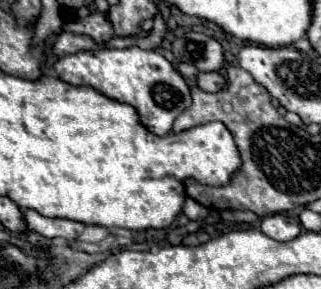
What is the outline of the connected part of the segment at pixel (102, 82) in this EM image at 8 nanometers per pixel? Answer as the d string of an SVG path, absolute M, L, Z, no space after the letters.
M131 46L125 50L105 48L93 52L77 52L59 58L55 70L59 78L71 86L91 86L111 100L131 104L139 114L139 122L157 136L167 136L175 118L191 106L187 82L175 70L175 66L155 50L141 50Z

